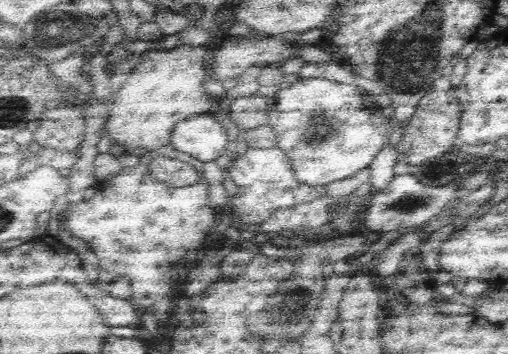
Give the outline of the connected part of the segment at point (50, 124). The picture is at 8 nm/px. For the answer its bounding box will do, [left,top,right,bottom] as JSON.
[33,103,85,152]

